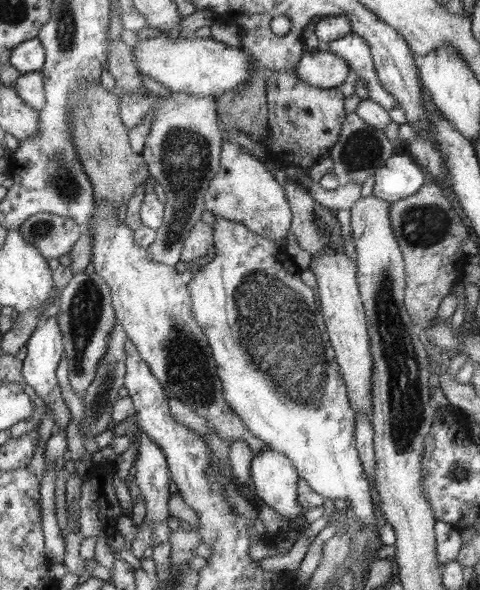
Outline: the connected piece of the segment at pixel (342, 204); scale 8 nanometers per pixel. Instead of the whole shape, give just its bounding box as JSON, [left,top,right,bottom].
[305,181,363,211]

